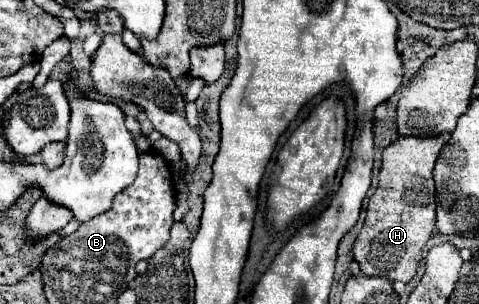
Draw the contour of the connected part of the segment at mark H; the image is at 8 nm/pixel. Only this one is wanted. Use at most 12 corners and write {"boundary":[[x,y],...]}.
{"boundary":[[450,134],[382,152],[354,244],[362,274],[410,282],[436,230]]}

